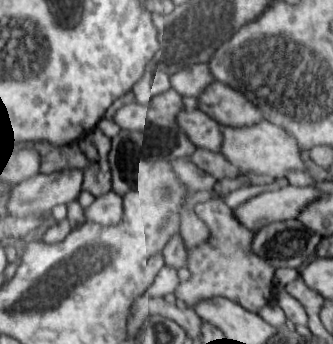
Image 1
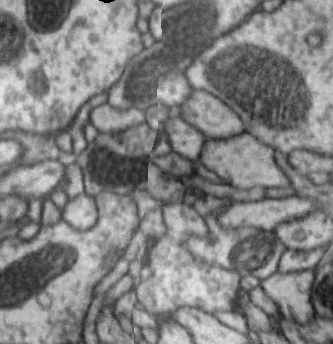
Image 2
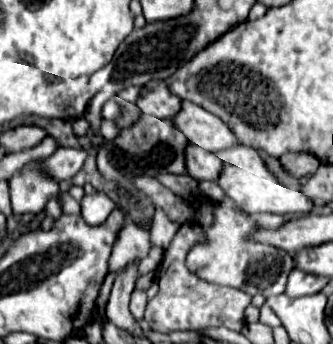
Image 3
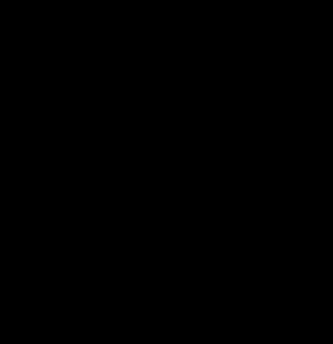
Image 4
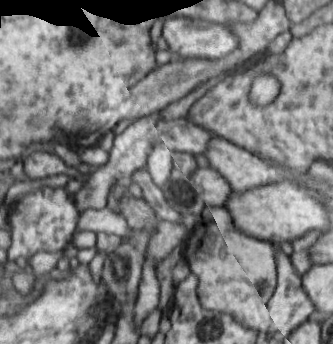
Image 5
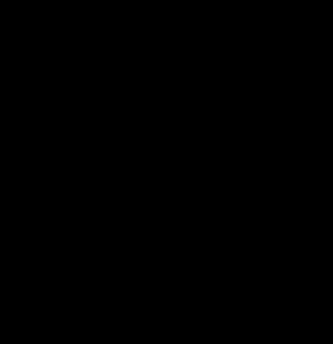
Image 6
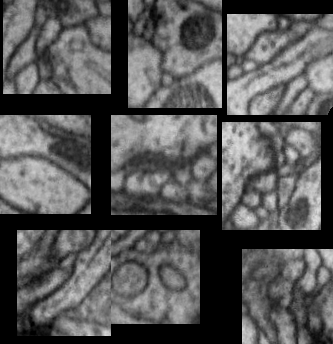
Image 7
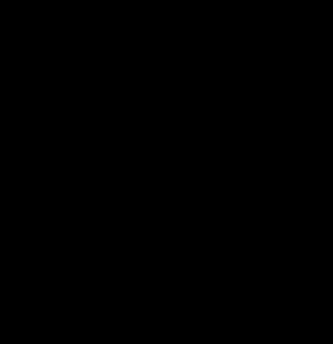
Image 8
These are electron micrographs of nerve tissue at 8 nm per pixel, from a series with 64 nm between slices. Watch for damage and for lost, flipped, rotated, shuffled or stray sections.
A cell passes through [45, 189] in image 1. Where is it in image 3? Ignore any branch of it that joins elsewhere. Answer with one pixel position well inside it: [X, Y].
[63, 165]

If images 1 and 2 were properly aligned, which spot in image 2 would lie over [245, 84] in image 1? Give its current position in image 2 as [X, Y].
[221, 91]

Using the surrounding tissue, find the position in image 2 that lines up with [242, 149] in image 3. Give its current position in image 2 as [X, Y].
[257, 140]

